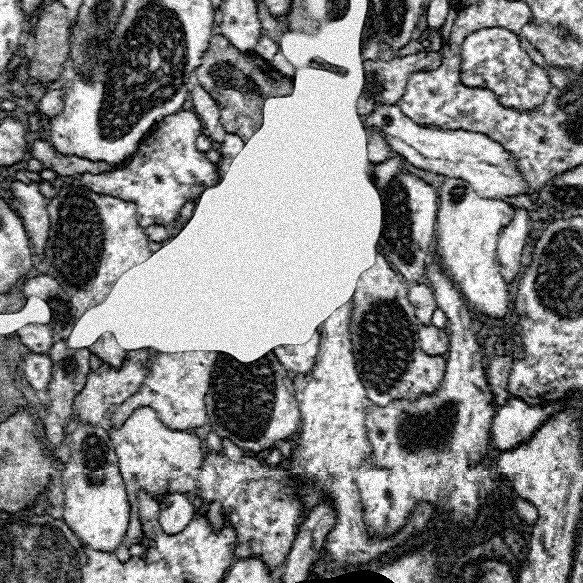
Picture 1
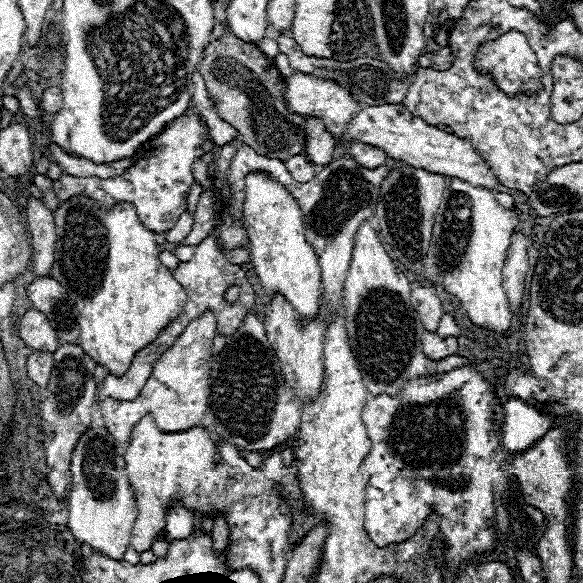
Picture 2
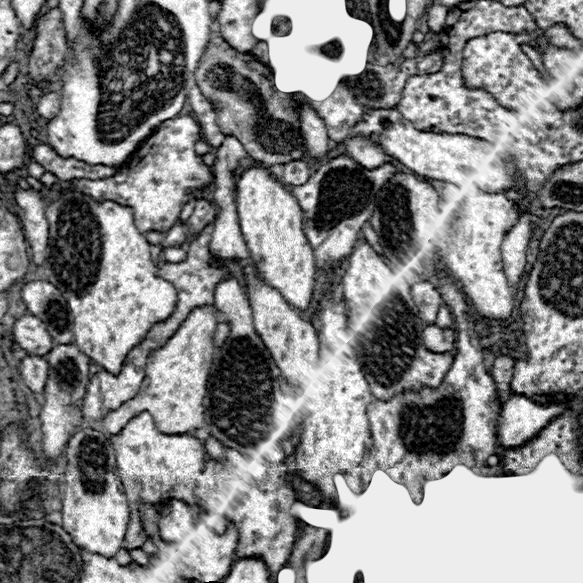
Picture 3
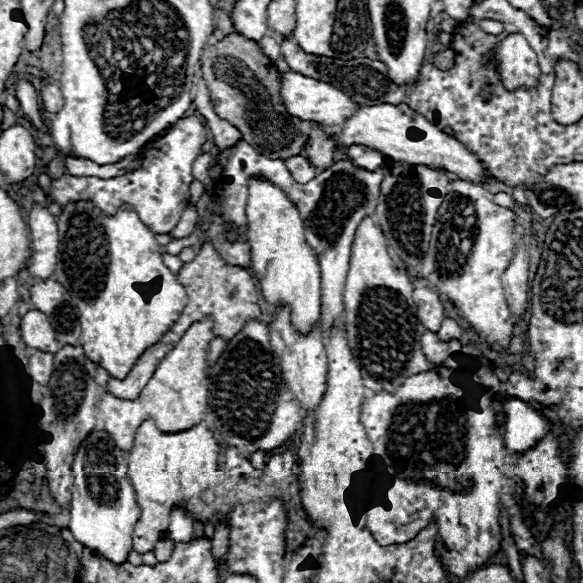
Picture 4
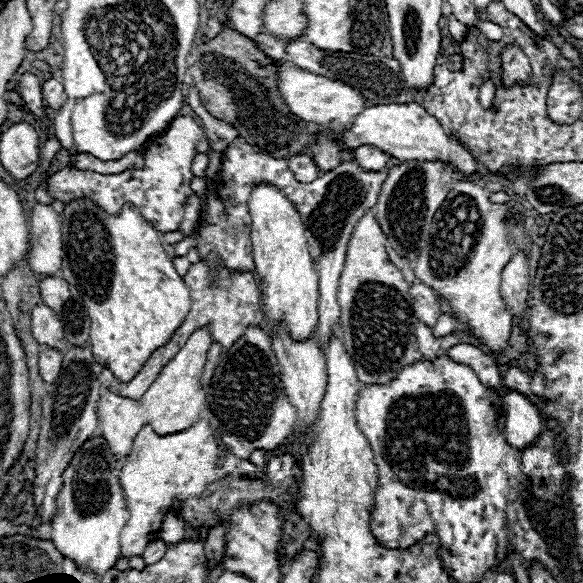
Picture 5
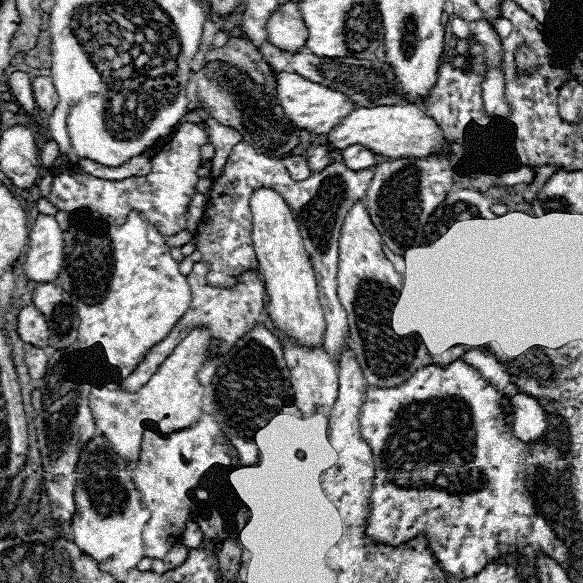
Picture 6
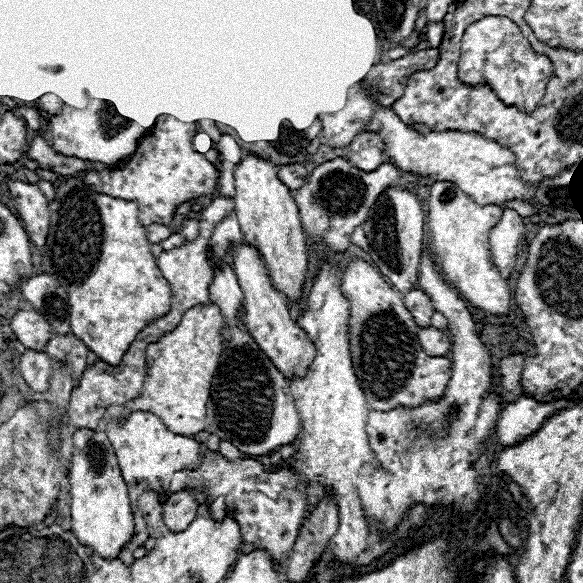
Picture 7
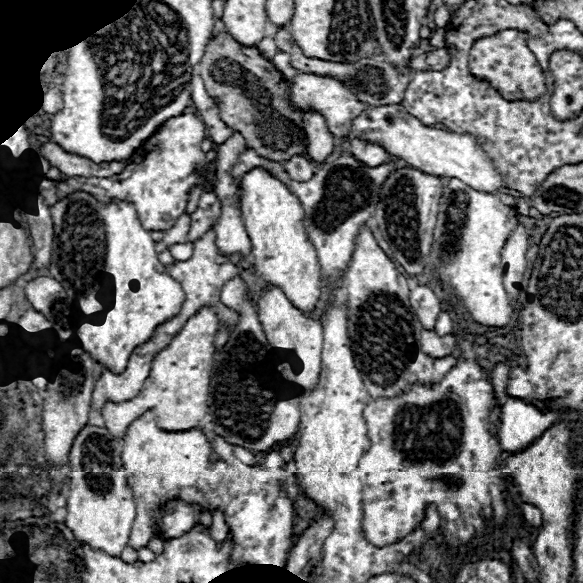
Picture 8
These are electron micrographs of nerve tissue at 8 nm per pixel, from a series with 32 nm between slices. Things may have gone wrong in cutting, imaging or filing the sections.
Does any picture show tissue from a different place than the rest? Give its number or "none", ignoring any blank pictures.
none

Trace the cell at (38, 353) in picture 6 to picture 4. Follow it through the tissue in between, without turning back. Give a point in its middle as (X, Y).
(41, 365)

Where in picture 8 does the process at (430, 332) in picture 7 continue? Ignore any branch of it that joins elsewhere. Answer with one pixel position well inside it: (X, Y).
(437, 346)

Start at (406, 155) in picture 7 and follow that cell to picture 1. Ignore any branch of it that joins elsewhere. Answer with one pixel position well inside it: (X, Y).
(484, 164)

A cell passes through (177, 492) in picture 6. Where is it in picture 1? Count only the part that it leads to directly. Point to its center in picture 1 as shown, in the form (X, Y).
(147, 453)

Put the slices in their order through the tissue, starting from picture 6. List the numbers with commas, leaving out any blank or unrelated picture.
6, 5, 4, 2, 8, 3, 1, 7

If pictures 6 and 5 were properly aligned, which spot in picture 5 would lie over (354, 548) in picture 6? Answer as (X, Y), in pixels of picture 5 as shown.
(365, 546)

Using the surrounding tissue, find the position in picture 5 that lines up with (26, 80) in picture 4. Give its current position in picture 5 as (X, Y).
(30, 77)

